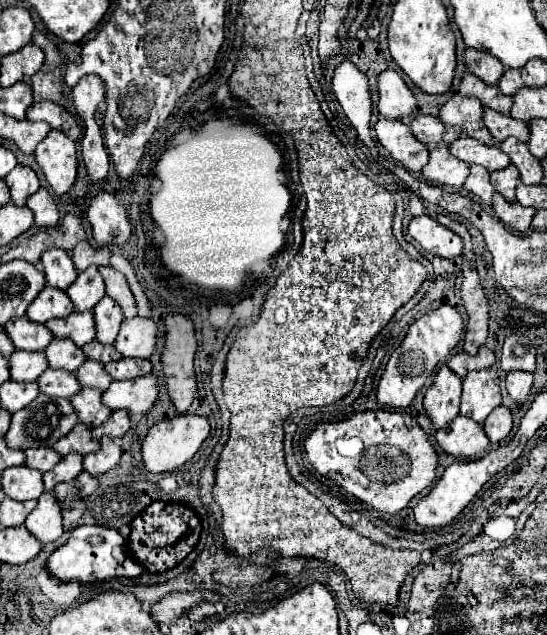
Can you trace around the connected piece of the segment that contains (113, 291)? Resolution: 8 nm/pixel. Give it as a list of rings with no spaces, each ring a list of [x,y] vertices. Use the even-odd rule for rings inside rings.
[[[111,265],[107,267],[99,267],[99,273],[103,275],[105,279],[105,289],[107,289],[107,295],[115,301],[119,301],[121,309],[123,309],[123,315],[127,319],[135,317],[137,315],[137,303],[135,303],[135,297],[127,285],[127,279],[121,271],[113,269]]]

